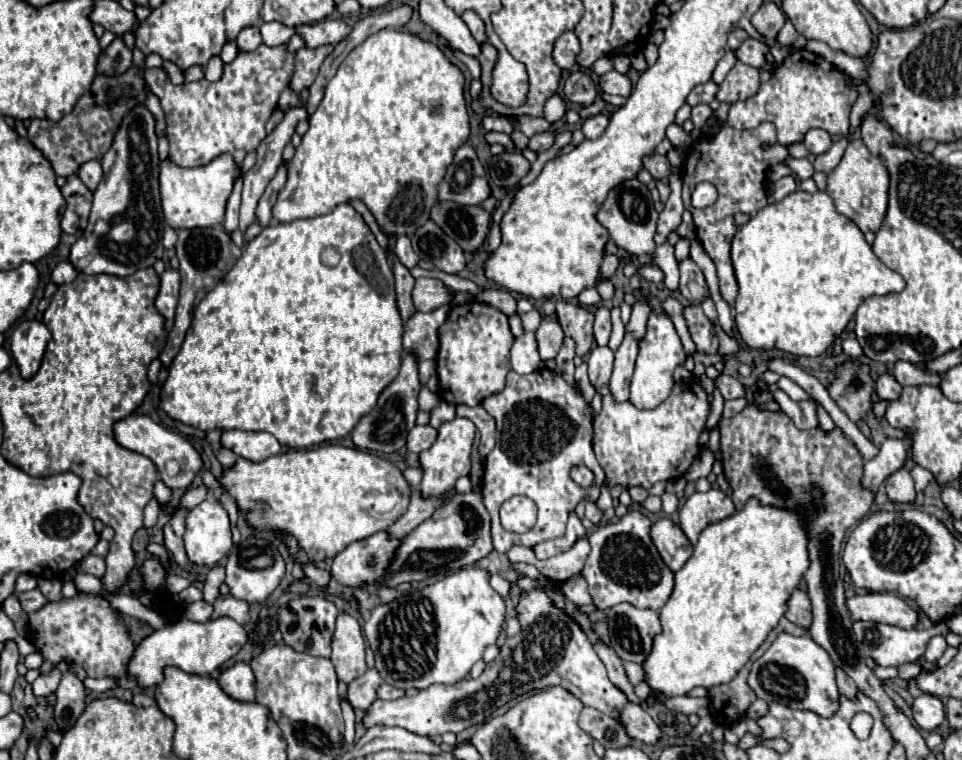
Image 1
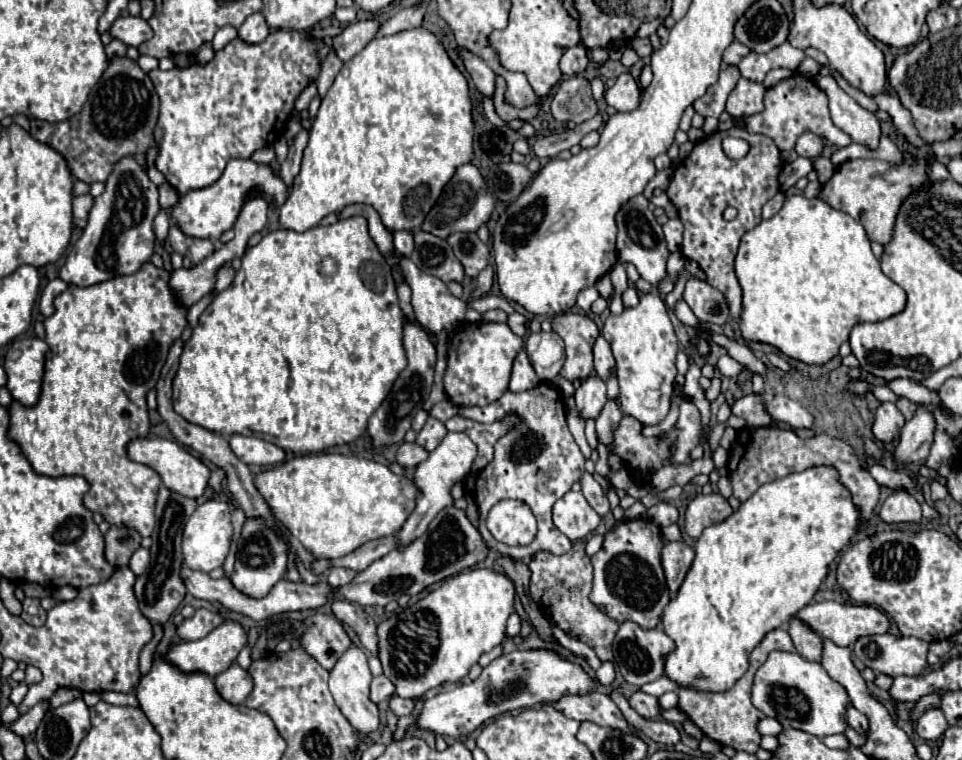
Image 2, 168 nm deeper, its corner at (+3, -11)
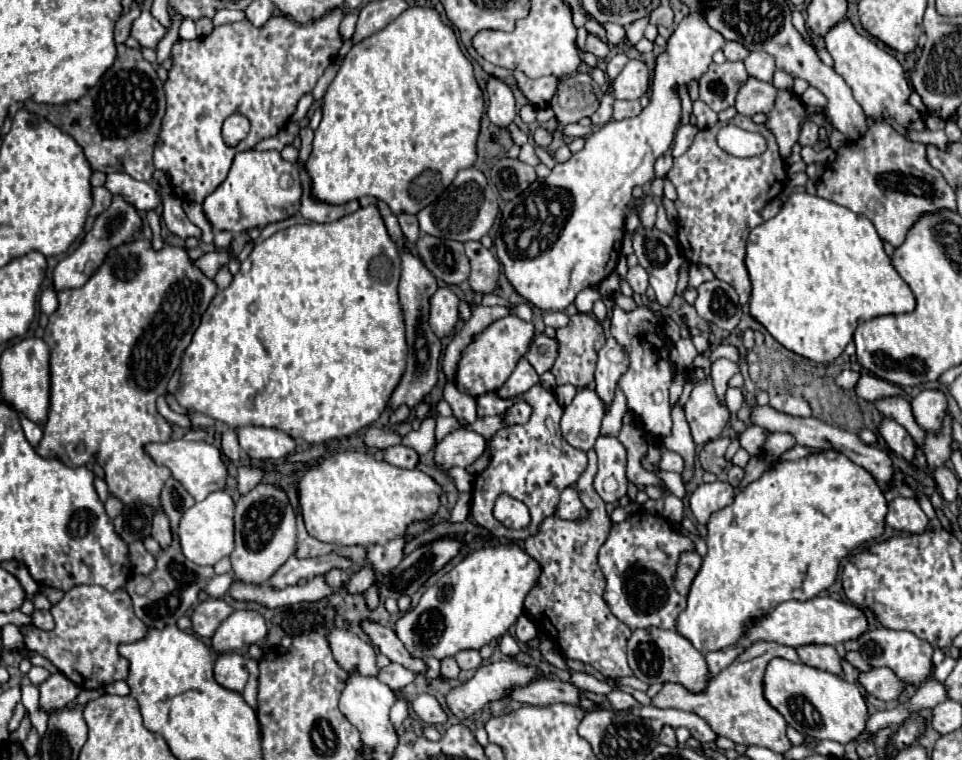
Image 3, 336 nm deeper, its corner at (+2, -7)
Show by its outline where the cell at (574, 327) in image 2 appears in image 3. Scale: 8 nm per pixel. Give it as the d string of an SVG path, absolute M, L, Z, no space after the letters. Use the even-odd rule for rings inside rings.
M576 313L570 317L570 323L566 327L556 329L556 339L560 343L560 355L550 369L556 377L558 385L574 385L578 389L590 385L594 381L594 367L596 367L596 357L598 349L604 345L604 331L602 325L590 315L590 313Z

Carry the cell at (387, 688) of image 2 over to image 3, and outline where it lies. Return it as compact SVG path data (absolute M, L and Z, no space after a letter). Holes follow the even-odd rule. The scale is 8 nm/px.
M390 663L388 667L380 669L378 679L380 679L382 683L386 683L390 689L396 691L396 689L402 689L402 687L406 687L408 683L412 683L412 681L414 681L414 673L412 673L410 669L406 669L406 667L398 665L398 663Z

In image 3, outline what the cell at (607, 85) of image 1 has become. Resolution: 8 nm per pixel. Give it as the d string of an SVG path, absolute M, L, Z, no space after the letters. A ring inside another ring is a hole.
M632 59L622 69L622 73L614 81L610 81L612 97L614 99L640 99L648 91L648 81L650 81L648 67L642 61Z

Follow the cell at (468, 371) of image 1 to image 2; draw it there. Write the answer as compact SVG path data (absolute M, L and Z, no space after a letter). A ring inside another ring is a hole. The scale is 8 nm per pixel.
M461 323L449 343L447 371L443 377L445 393L453 405L489 405L499 399L509 385L511 365L523 349L523 337L517 337L507 323Z

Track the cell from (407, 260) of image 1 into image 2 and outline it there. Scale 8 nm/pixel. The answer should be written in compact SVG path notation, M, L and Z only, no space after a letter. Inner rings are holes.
M395 231L393 233L393 243L395 243L395 249L403 255L411 255L413 251L413 233L411 231Z

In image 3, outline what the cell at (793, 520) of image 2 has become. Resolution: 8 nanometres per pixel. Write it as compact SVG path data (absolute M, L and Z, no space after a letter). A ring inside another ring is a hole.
M840 451L808 455L800 461L782 461L768 469L758 481L750 483L736 495L730 507L716 511L708 521L708 553L692 581L688 605L676 619L676 631L684 635L700 653L722 651L738 645L748 625L776 609L780 603L796 599L808 601L828 589L838 575L838 567L852 549L884 531L888 505L874 477L860 465L852 463Z

